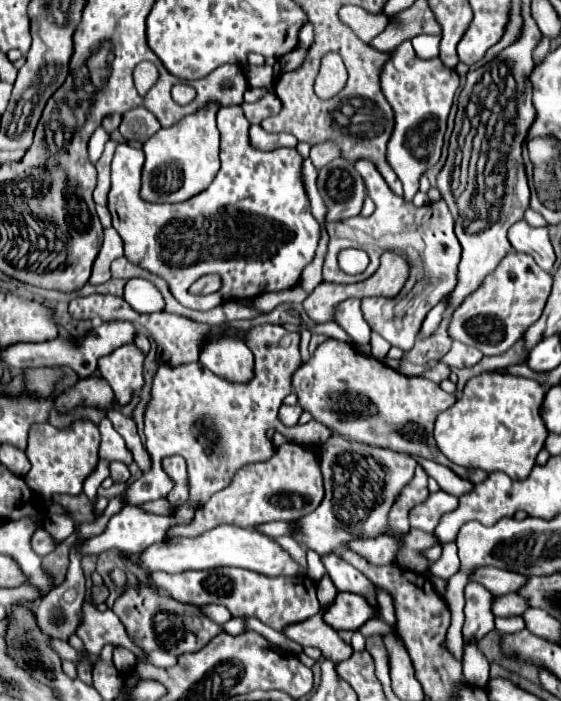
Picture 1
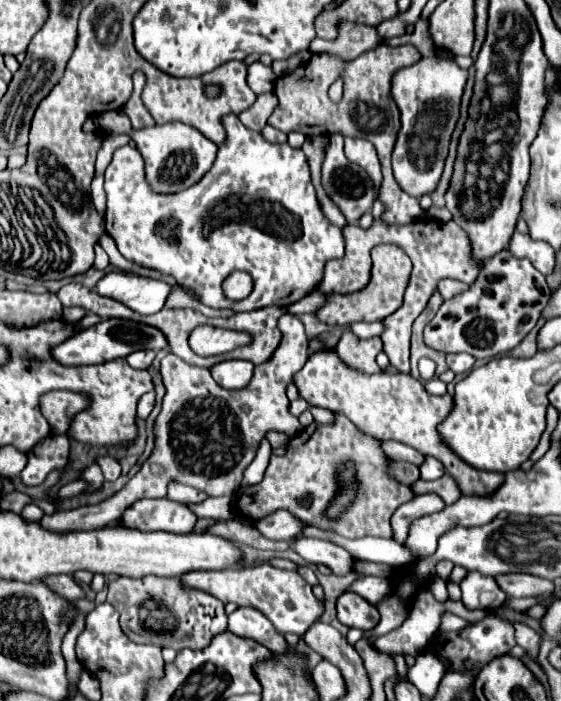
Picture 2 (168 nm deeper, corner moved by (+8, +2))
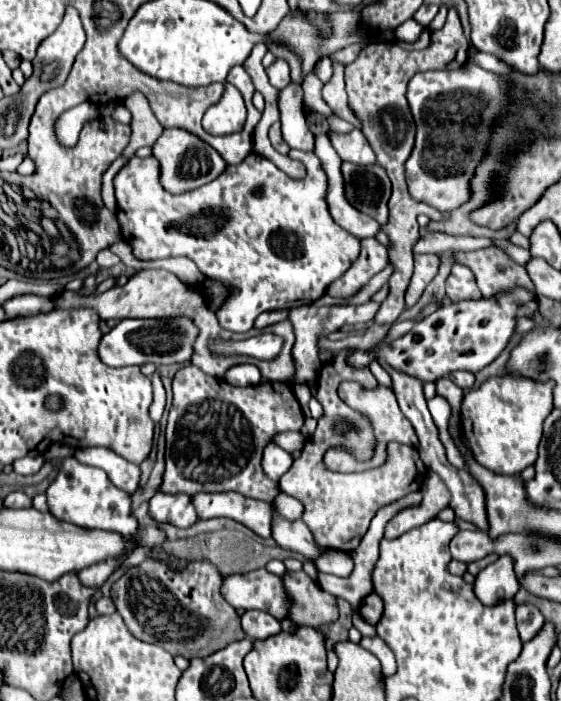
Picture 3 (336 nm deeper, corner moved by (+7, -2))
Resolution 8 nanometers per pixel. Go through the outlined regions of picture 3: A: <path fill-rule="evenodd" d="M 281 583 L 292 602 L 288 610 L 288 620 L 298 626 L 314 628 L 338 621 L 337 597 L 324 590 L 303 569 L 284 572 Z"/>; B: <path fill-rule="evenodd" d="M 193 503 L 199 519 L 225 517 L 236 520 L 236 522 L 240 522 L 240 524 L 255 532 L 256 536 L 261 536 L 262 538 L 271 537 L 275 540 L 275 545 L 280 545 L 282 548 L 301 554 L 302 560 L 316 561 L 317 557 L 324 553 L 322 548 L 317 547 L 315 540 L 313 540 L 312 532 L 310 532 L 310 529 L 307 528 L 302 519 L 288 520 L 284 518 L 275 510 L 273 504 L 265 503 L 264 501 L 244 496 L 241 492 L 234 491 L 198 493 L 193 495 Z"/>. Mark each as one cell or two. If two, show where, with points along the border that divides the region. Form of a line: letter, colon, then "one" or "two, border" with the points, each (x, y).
A: one
B: two, border (274, 508), (271, 511), (271, 536)

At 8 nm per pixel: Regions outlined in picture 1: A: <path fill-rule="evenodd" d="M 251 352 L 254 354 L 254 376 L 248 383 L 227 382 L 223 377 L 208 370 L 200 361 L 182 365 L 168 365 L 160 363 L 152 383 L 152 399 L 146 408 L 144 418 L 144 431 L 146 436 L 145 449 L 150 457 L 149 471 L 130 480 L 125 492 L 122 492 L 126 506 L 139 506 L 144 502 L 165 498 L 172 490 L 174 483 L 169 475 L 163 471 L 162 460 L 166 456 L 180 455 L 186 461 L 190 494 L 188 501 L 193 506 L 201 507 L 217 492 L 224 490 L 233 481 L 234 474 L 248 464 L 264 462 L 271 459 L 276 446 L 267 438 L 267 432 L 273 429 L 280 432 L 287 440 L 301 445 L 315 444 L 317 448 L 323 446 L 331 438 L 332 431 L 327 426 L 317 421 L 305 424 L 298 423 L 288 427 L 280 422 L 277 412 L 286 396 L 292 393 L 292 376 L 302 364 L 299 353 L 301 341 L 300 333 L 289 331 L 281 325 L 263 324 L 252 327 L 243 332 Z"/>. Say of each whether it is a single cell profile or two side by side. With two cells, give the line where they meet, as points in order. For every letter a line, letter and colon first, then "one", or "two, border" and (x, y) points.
A: one

